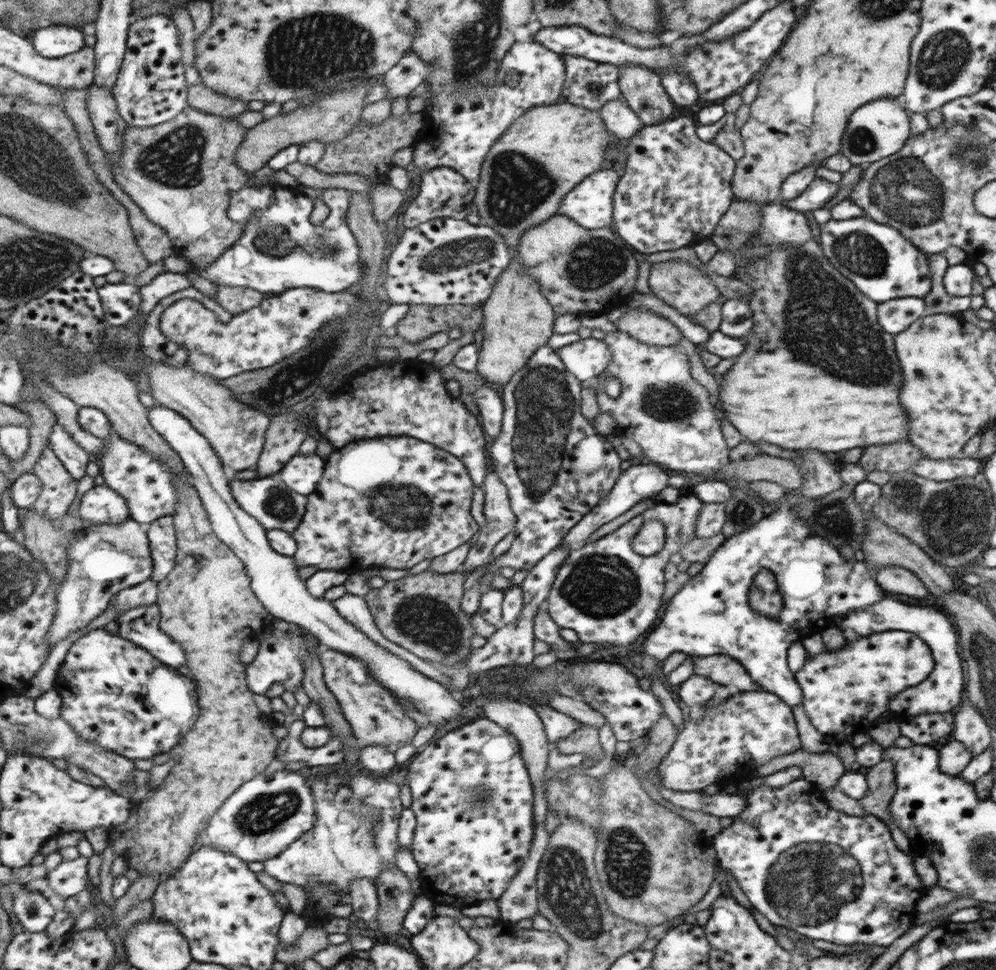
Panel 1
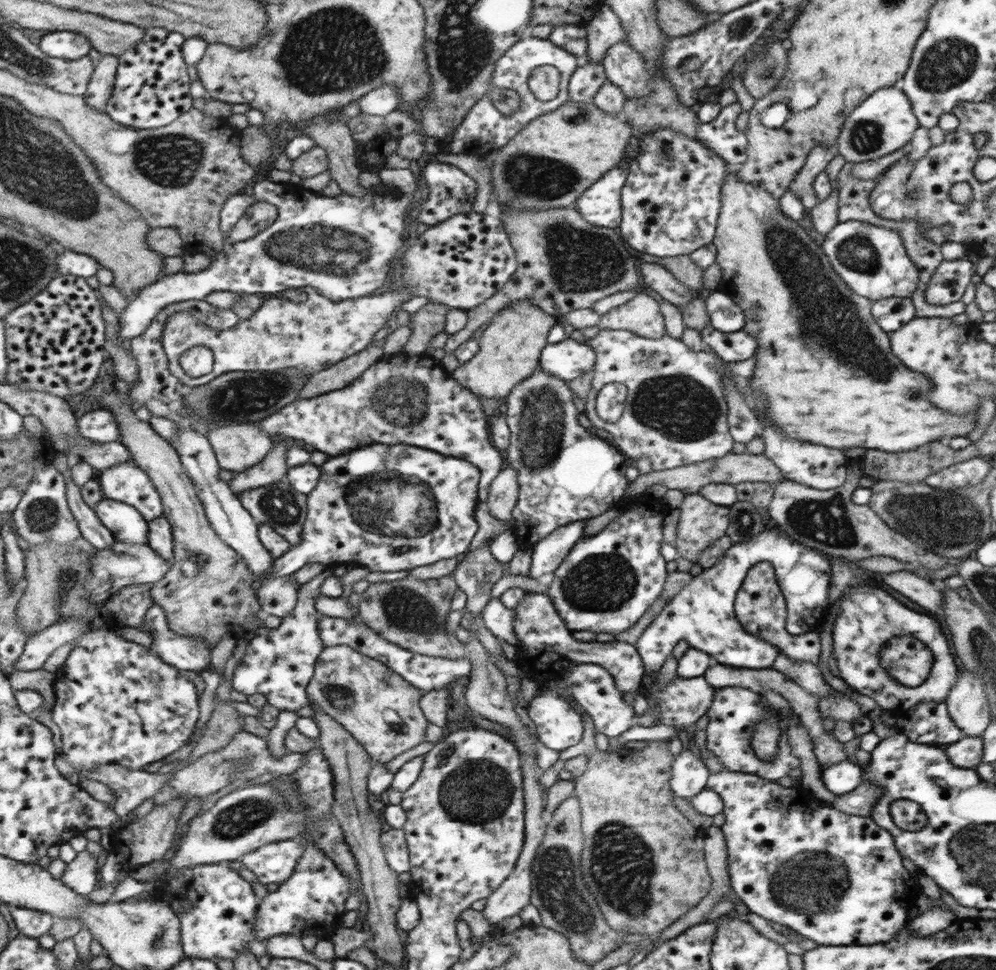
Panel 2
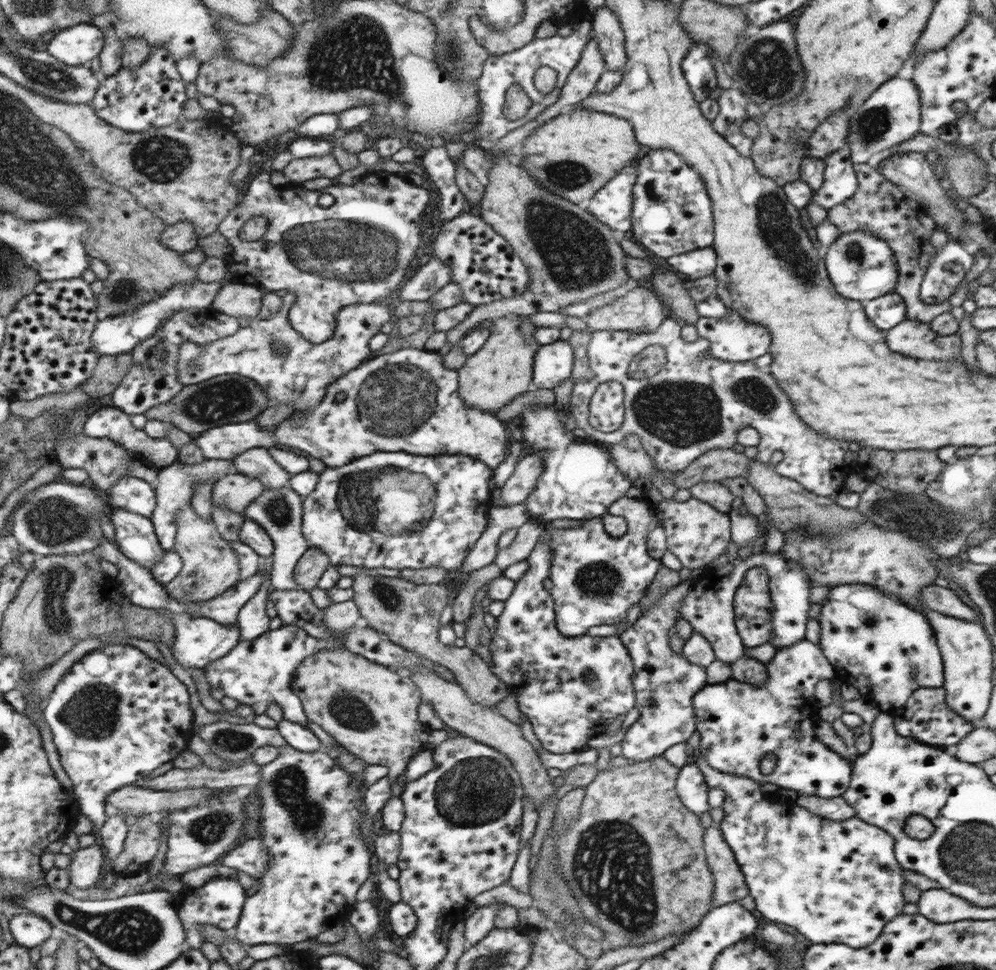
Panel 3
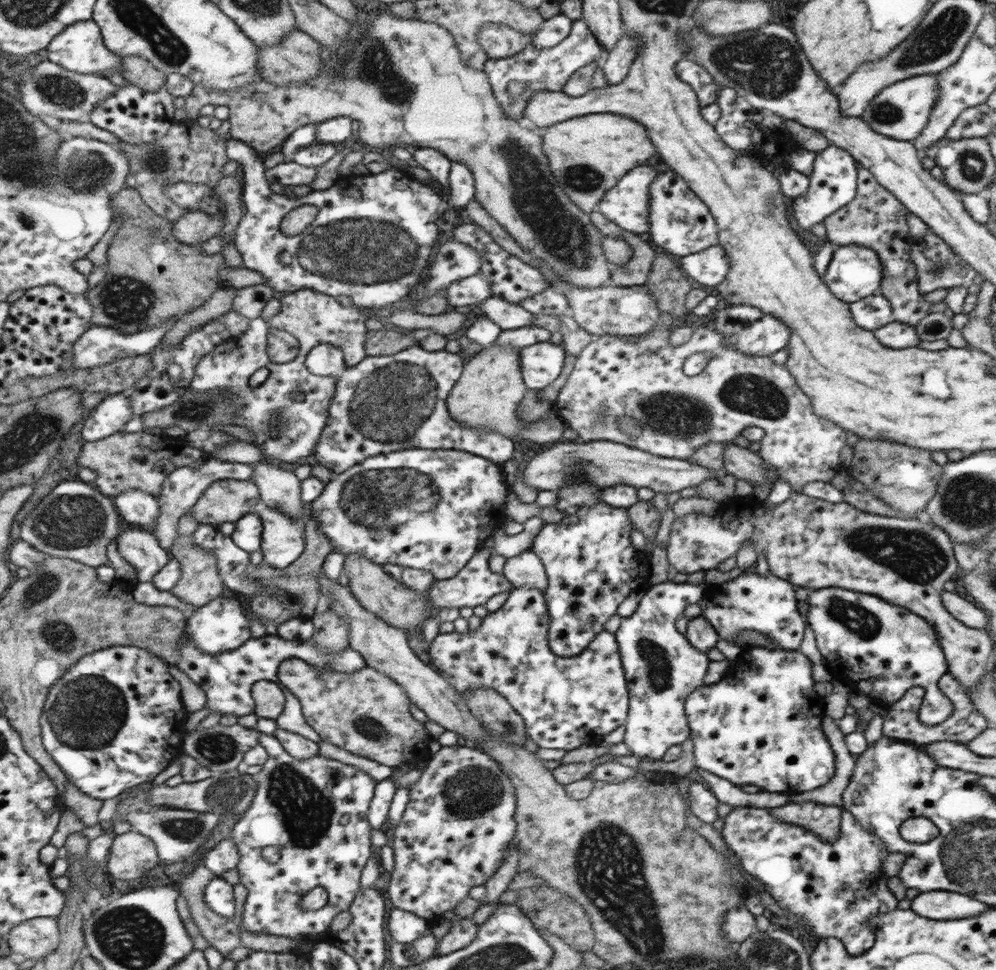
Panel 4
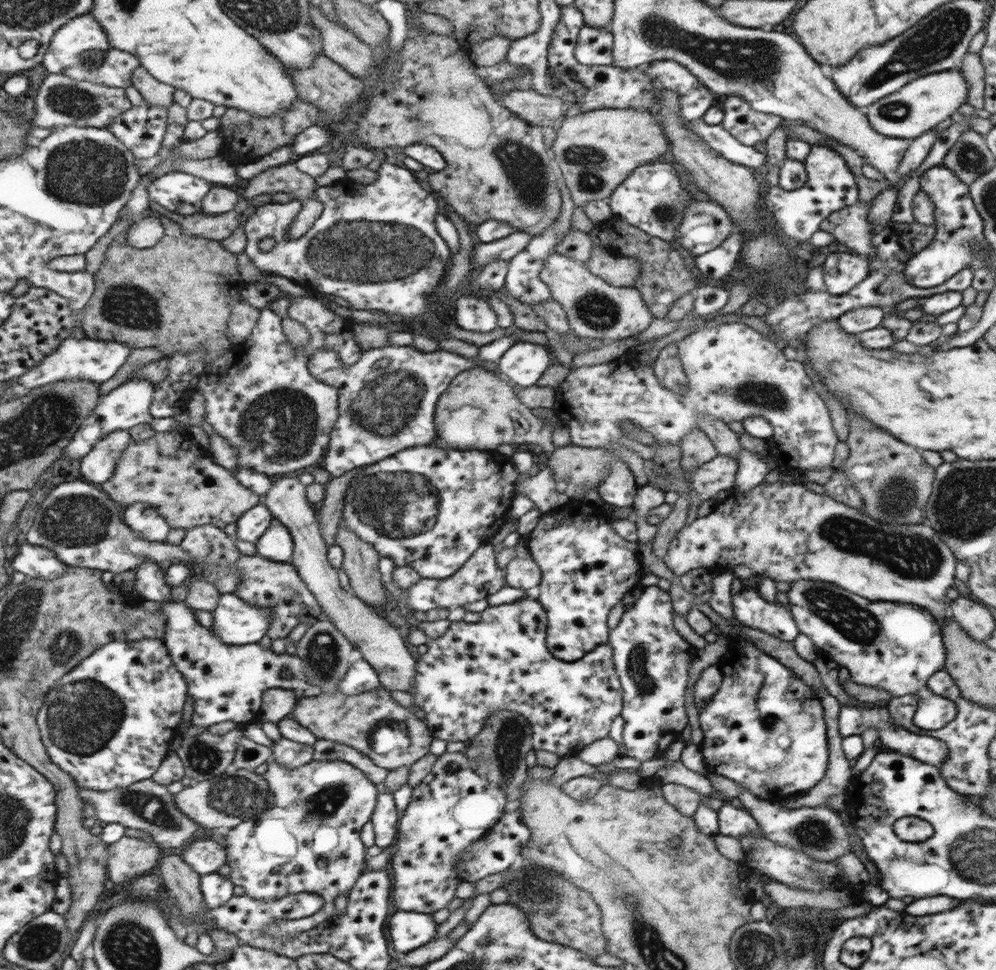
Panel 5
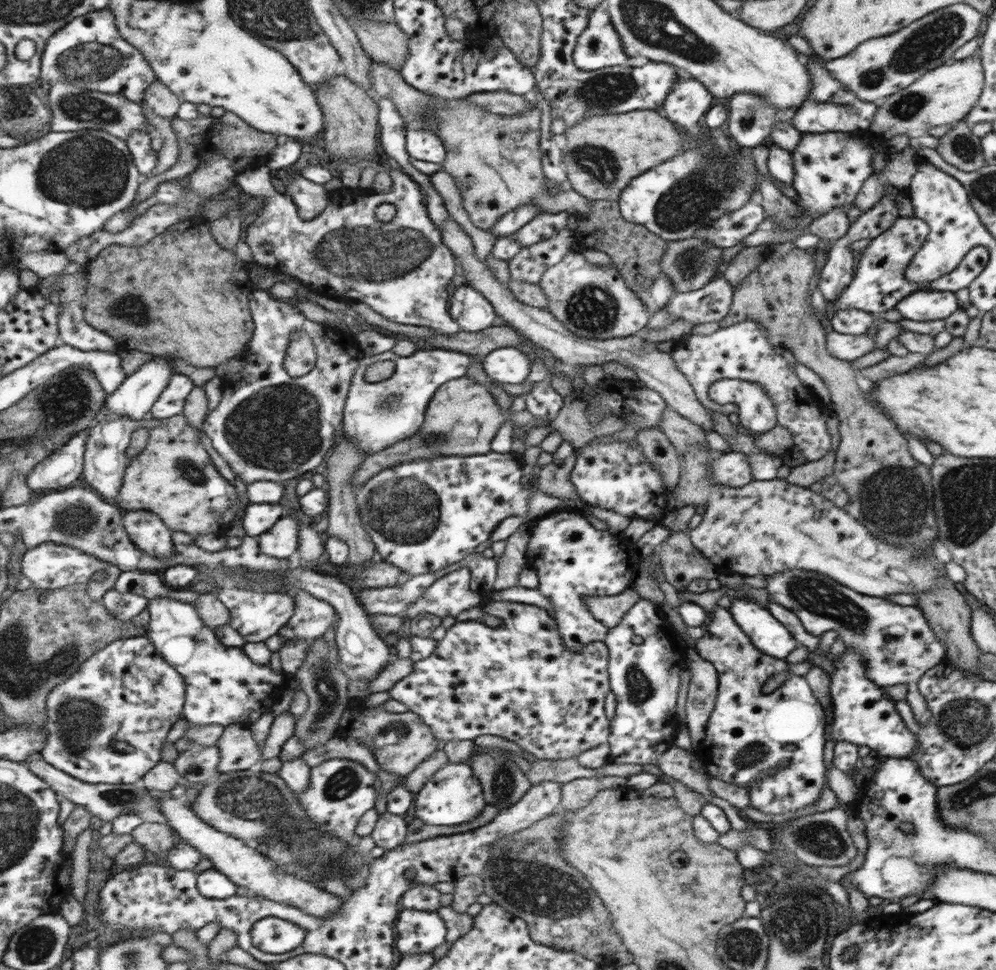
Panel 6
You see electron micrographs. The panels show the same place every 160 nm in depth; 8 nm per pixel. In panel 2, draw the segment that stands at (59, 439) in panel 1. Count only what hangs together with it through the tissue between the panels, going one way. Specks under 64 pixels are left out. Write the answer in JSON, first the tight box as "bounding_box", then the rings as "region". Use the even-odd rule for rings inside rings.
{"bounding_box":[66,468,116,551],"region":[[[70,468],[66,476],[68,480],[68,503],[80,524],[82,536],[99,551],[109,549],[111,545],[115,545],[116,538],[111,530],[101,522],[94,507],[90,508],[85,504],[85,500],[81,496],[81,486],[73,480]]]}

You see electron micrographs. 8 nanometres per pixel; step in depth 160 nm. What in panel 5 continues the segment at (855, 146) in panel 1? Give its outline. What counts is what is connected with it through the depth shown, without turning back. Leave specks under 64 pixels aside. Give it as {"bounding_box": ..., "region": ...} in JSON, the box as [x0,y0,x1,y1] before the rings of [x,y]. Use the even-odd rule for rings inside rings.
{"bounding_box":[862,70,968,140],"region":[[[959,70],[935,72],[918,77],[899,91],[862,109],[868,124],[885,137],[913,140],[933,129],[939,122],[952,118],[968,99],[968,84]]]}

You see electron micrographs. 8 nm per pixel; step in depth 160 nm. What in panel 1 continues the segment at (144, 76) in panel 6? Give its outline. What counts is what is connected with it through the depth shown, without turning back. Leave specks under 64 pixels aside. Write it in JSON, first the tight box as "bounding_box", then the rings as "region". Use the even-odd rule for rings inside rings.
{"bounding_box":[30,24,85,59],"region":[[[53,24],[38,28],[30,38],[41,56],[58,59],[79,52],[85,46],[84,33],[78,27]]]}

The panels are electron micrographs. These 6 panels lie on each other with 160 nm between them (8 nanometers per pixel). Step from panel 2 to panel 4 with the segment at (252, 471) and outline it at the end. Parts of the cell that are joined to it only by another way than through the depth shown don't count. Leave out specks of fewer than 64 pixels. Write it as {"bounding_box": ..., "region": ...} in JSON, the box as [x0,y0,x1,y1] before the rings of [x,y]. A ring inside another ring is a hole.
{"bounding_box":[187,480,261,526],"region":[[[216,480],[187,513],[192,514],[197,522],[220,526],[227,522],[236,523],[249,513],[259,512],[261,500],[260,488],[255,481]]]}

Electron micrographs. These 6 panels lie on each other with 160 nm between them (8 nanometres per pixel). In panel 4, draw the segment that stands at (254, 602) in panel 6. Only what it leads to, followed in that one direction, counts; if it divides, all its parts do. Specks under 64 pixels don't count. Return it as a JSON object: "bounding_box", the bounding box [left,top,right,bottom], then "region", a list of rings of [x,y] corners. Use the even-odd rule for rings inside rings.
{"bounding_box":[186,597,252,654],"region":[[[218,597],[206,606],[199,607],[187,620],[186,633],[203,652],[219,654],[235,650],[252,638],[251,620],[245,614],[241,602],[233,597]]]}

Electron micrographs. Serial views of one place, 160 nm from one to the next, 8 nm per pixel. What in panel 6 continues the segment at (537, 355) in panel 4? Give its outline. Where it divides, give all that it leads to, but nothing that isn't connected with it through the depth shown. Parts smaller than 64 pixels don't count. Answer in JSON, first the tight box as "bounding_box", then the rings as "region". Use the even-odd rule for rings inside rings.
{"bounding_box":[482,346,532,384],"region":[[[511,346],[491,350],[483,356],[482,369],[492,380],[500,384],[519,384],[529,374],[532,356],[525,357]]]}

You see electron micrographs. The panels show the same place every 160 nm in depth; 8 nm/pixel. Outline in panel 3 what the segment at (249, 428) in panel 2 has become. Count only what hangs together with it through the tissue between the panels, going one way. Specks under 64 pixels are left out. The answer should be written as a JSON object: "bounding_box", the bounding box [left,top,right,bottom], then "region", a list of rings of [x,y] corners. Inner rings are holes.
{"bounding_box":[233,446,292,490],"region":[[[258,446],[233,458],[235,472],[258,478],[266,490],[281,490],[289,487],[292,473],[279,464],[276,457],[271,456],[268,448]]]}

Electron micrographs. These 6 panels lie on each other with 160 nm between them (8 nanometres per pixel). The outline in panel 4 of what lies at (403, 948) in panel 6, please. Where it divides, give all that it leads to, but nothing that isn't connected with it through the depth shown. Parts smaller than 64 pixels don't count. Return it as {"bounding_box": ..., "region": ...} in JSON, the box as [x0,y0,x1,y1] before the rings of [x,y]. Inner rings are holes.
{"bounding_box":[387,908,430,944],"region":[[[393,908],[387,916],[387,930],[395,942],[409,944],[429,930],[430,924],[413,913]]]}

